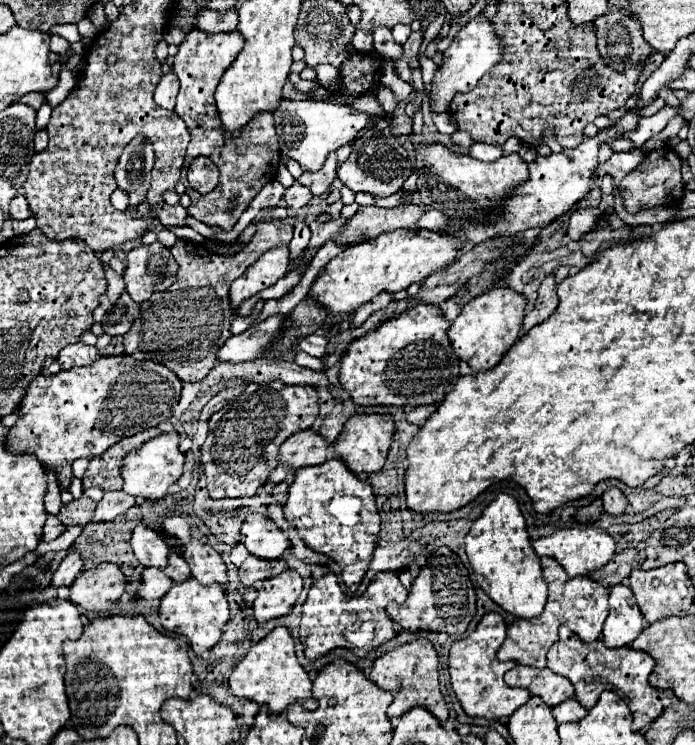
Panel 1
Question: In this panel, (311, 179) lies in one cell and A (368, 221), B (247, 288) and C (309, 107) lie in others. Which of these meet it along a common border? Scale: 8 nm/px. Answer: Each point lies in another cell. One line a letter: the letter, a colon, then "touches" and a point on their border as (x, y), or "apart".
A: apart
B: apart
C: touches (321, 164)

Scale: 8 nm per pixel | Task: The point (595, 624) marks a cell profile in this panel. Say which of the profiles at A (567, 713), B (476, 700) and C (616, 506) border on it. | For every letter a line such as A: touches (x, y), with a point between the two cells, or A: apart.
A: apart
B: touches (499, 648)
C: apart

